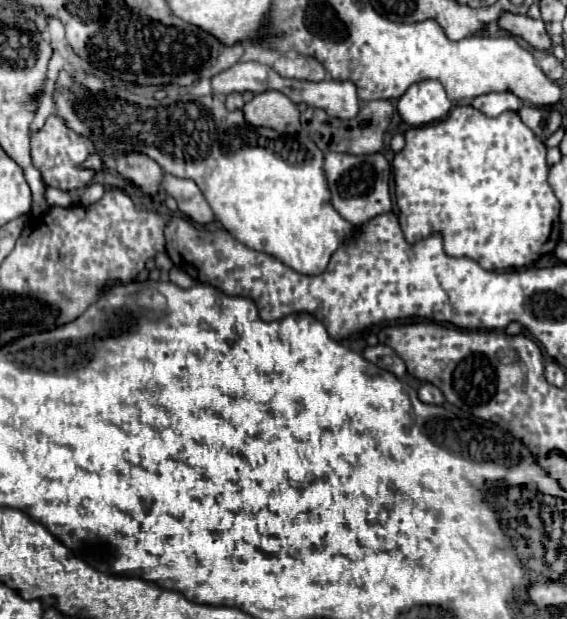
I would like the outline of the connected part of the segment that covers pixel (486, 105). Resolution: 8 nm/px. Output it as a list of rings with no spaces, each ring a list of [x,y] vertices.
[[[505,91],[505,93],[487,93],[487,95],[481,95],[481,97],[473,99],[471,105],[475,109],[479,109],[481,113],[485,113],[487,117],[499,117],[505,111],[519,111],[523,101],[519,97],[515,97],[513,93]]]

